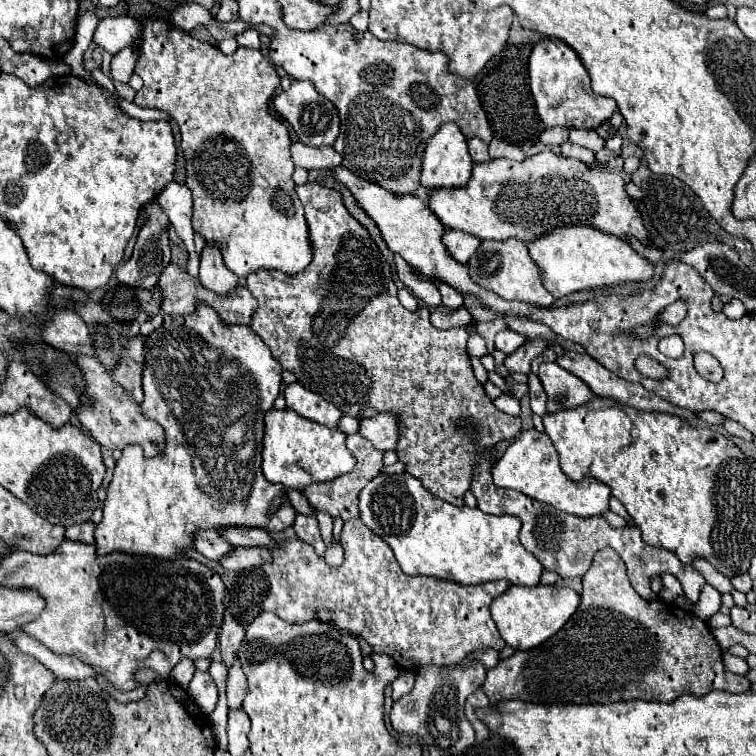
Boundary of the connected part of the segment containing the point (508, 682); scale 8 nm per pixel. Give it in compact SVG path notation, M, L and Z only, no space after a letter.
M603 548L593 556L591 568L583 574L581 604L567 624L545 644L515 652L511 658L501 660L487 672L483 684L491 704L503 700L527 700L533 704L589 704L589 702L615 702L615 700L663 700L671 702L681 696L689 684L693 694L703 696L711 690L747 692L751 682L726 670L721 660L721 648L711 634L705 620L679 608L673 602L643 600L631 586L623 560L613 548Z

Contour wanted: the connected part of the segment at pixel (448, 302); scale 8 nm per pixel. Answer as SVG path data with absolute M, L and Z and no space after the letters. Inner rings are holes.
M427 278L427 280L431 280L431 282L439 288L439 292L441 292L441 296L443 296L443 308L445 308L445 310L453 312L453 310L457 310L457 308L463 306L463 294L461 294L459 290L455 290L453 286L449 286L449 284L445 284L445 282L439 282L439 280L435 280L435 278Z

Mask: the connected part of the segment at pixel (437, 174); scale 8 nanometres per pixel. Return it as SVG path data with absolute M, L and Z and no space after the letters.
M447 122L427 144L421 184L427 190L461 188L469 182L471 170L473 162L467 152L467 138L463 138L453 122Z

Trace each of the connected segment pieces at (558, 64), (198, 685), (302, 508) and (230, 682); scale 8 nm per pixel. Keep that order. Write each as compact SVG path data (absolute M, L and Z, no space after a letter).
M543 38L539 40L529 56L529 90L533 94L537 112L547 128L567 126L567 128L597 128L601 122L609 120L617 110L611 98L595 96L587 80L587 70L579 56L571 52L567 44Z
M197 670L189 688L187 688L189 696L193 698L193 702L205 712L205 714L211 714L217 706L217 686L215 686L215 680L211 678L209 672L201 672Z
M291 490L291 506L293 506L299 514L307 514L307 516L313 516L313 514L315 514L315 510L313 510L311 504L307 502L307 498L305 498L301 492L297 492L297 490Z
M235 658L233 666L229 668L229 678L227 678L227 702L229 702L229 708L235 708L235 706L241 706L243 698L245 698L245 692L247 692L247 676L241 668L241 660Z

